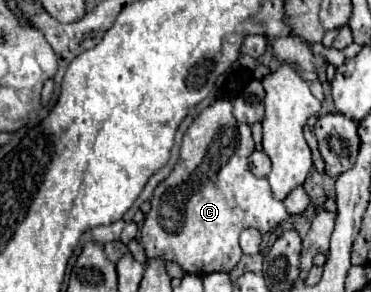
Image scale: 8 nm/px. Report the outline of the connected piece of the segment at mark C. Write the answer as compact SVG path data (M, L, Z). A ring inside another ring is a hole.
M216 100L212 106L208 106L196 116L196 120L182 138L180 160L176 162L170 176L156 186L150 212L146 214L146 220L142 224L140 244L144 246L148 258L164 258L176 262L184 274L206 276L212 272L228 272L238 264L242 256L238 236L244 228L256 228L264 234L276 228L278 222L290 218L284 204L274 200L268 180L256 178L248 170L248 160L246 164L236 164L236 158L248 158L244 154L236 156L236 142L240 142L236 140L236 132L242 132L242 136L248 136L248 142L252 142L250 126L236 124L236 118L232 116L232 104L228 100Z

